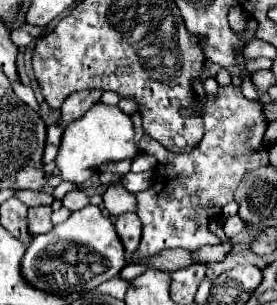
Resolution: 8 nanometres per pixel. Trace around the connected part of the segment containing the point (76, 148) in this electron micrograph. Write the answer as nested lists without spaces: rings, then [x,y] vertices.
[[[94,105],[82,119],[70,123],[62,133],[62,143],[54,159],[60,169],[62,181],[82,185],[102,163],[116,163],[122,159],[134,159],[138,149],[134,145],[134,127],[128,115],[124,115],[116,105]]]

